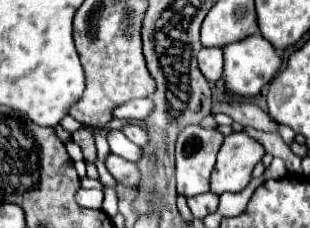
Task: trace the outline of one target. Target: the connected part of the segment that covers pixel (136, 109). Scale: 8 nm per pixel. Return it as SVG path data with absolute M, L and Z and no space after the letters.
M142 98L142 100L130 100L112 110L114 118L146 118L152 112L152 100Z

